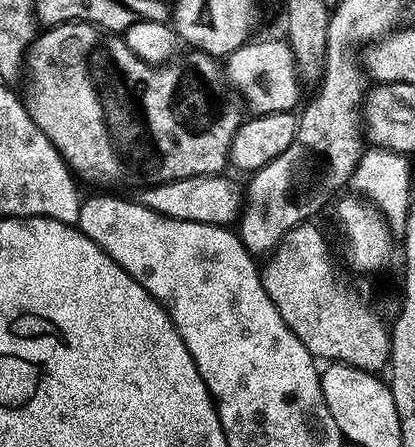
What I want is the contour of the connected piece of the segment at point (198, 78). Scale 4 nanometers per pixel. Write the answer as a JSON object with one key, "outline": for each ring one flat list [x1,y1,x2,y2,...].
{"outline":[[67,21,65,25,45,28,32,42,26,58,28,90,22,93,22,100,42,135,52,141,81,182,89,181,100,187,116,187,112,185,120,185,123,181,128,185,160,185,163,181,201,177,204,173,223,174,242,116,241,102,228,98,230,86,221,62,199,51,189,52,188,61,173,60,171,65,178,69,178,79,168,93,168,121,152,121,148,91,144,91,144,85,134,83,132,75,124,73,112,55,110,43,116,36,85,21]]}

